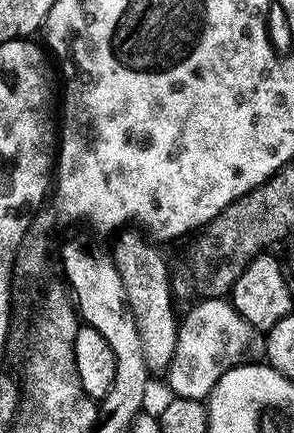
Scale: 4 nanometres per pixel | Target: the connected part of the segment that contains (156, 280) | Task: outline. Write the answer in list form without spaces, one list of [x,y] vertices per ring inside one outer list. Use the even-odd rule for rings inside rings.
[[[134,227],[125,228],[118,236],[112,257],[119,267],[121,280],[124,281],[126,303],[137,322],[141,344],[144,350],[145,365],[151,374],[165,372],[174,356],[178,340],[178,317],[174,315],[172,274],[163,253],[141,230]]]

